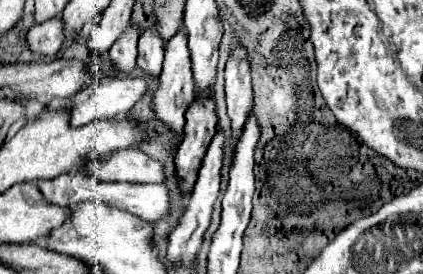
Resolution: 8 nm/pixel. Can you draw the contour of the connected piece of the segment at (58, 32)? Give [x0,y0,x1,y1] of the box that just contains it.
[27,18,63,54]

